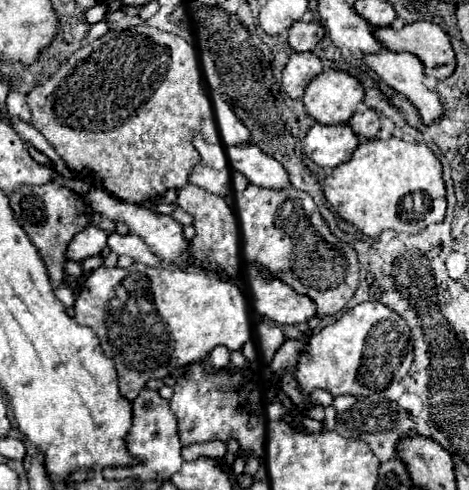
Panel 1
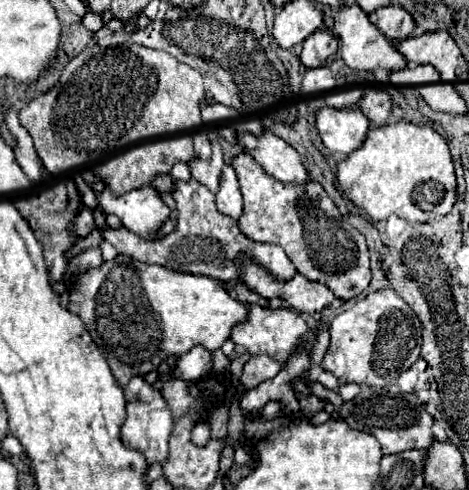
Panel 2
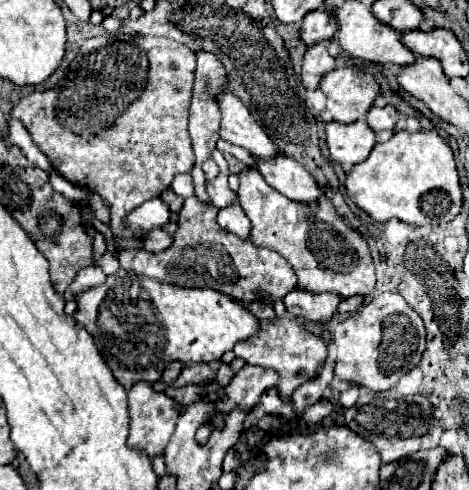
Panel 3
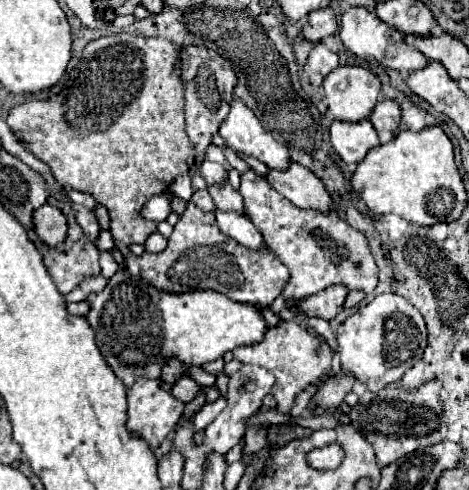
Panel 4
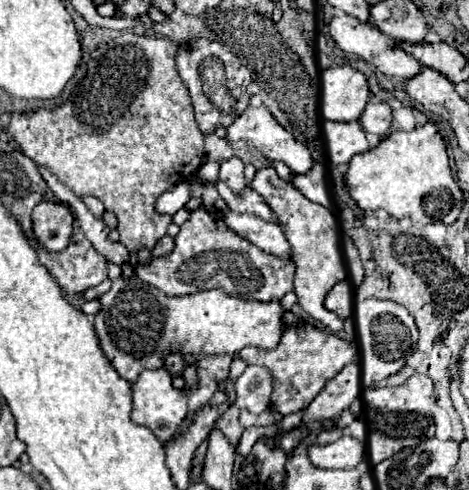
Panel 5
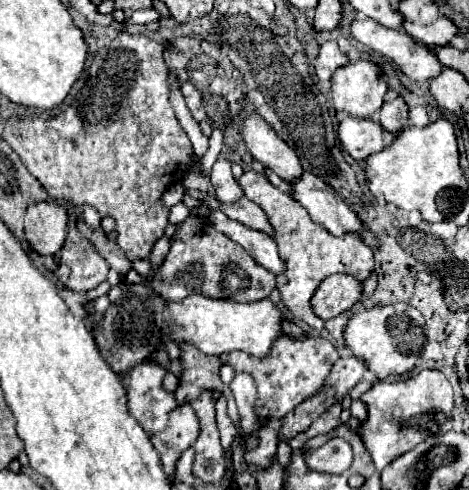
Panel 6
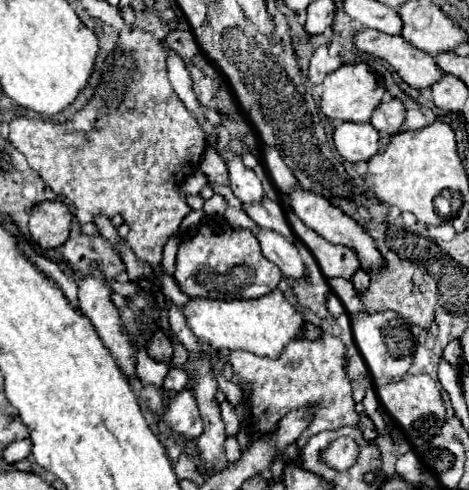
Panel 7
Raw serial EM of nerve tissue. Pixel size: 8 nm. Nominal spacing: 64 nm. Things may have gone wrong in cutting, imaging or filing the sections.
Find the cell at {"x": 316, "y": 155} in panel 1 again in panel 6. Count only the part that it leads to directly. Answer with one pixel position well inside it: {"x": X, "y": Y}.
{"x": 360, "y": 137}

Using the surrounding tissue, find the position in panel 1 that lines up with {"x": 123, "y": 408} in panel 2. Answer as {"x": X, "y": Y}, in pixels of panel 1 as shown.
{"x": 134, "y": 414}

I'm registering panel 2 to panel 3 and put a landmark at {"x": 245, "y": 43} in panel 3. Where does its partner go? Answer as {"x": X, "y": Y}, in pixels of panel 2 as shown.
{"x": 250, "y": 63}

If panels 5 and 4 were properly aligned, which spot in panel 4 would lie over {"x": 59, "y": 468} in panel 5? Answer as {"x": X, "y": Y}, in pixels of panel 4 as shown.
{"x": 56, "y": 468}

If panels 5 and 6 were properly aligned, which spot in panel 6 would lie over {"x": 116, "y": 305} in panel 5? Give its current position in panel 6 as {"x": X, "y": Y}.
{"x": 113, "y": 306}

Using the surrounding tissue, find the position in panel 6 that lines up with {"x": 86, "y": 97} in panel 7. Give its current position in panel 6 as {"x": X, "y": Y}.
{"x": 81, "y": 100}

